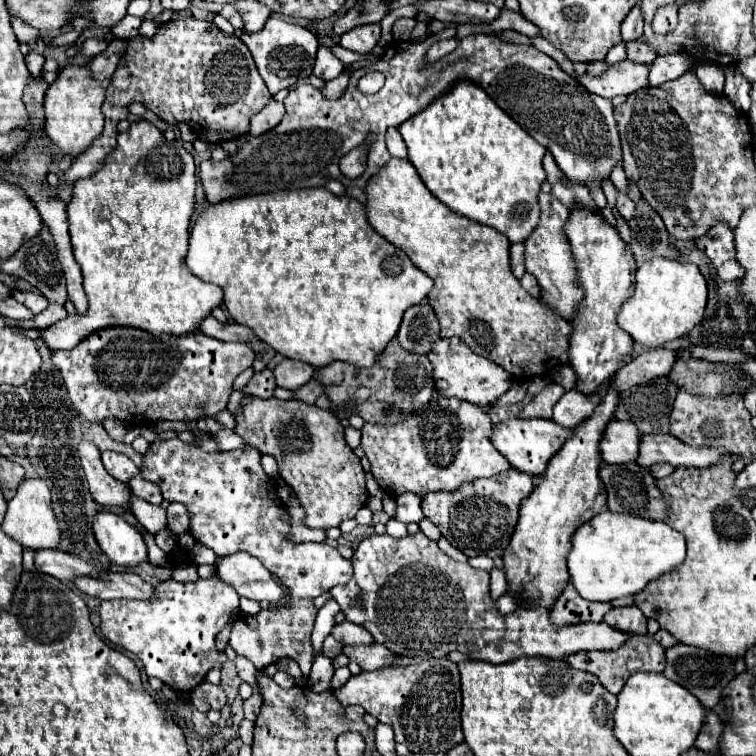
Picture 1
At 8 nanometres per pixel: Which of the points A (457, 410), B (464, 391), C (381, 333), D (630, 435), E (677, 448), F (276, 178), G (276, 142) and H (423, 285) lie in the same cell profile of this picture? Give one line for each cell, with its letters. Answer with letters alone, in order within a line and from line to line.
A
B
C H
D
E
F G

